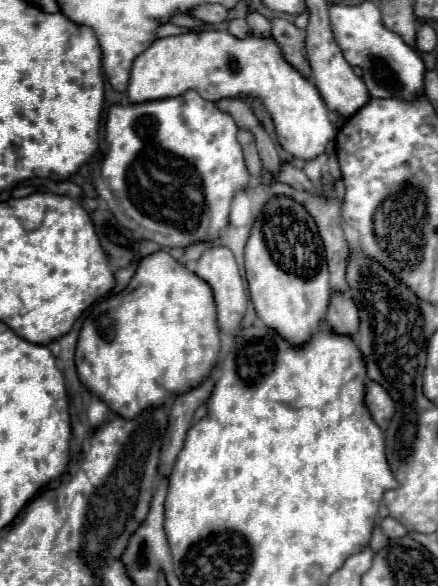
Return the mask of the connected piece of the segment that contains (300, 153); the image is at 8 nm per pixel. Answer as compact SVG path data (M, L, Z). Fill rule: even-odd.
M190 31L176 37L156 39L134 59L128 81L130 103L168 99L186 89L194 89L210 101L236 97L238 93L248 99L260 97L272 115L280 145L286 153L302 161L316 159L324 153L326 143L336 137L336 129L330 123L326 103L318 89L286 63L274 39L256 39L252 35L236 39L226 31Z

